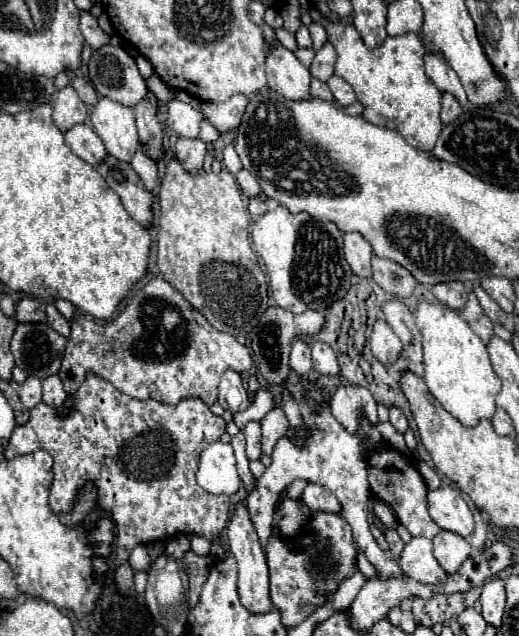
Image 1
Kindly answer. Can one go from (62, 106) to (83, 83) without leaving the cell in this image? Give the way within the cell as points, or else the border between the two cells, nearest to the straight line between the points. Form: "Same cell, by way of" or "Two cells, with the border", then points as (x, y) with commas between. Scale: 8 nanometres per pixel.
Two cells, with the border (70, 83), (71, 86), (75, 88), (76, 93), (79, 95), (79, 98), (90, 108)

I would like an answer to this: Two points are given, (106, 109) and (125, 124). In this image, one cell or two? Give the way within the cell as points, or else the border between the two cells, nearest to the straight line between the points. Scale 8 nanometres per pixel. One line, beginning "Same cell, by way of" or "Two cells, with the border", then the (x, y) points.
Same cell, by way of (118, 112)

